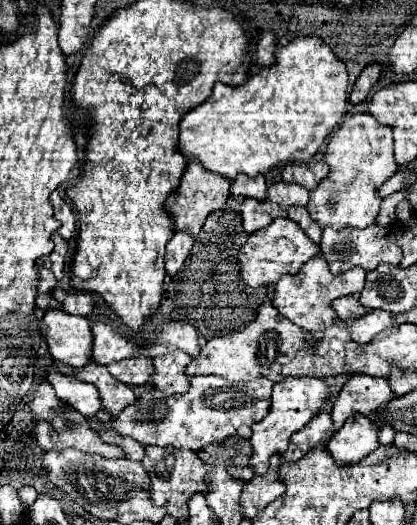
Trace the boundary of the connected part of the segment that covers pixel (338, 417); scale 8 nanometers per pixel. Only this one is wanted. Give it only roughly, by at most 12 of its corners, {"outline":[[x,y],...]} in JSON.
{"outline":[[352,374],[330,410],[332,432],[354,414],[370,416],[396,396],[386,378]]}

